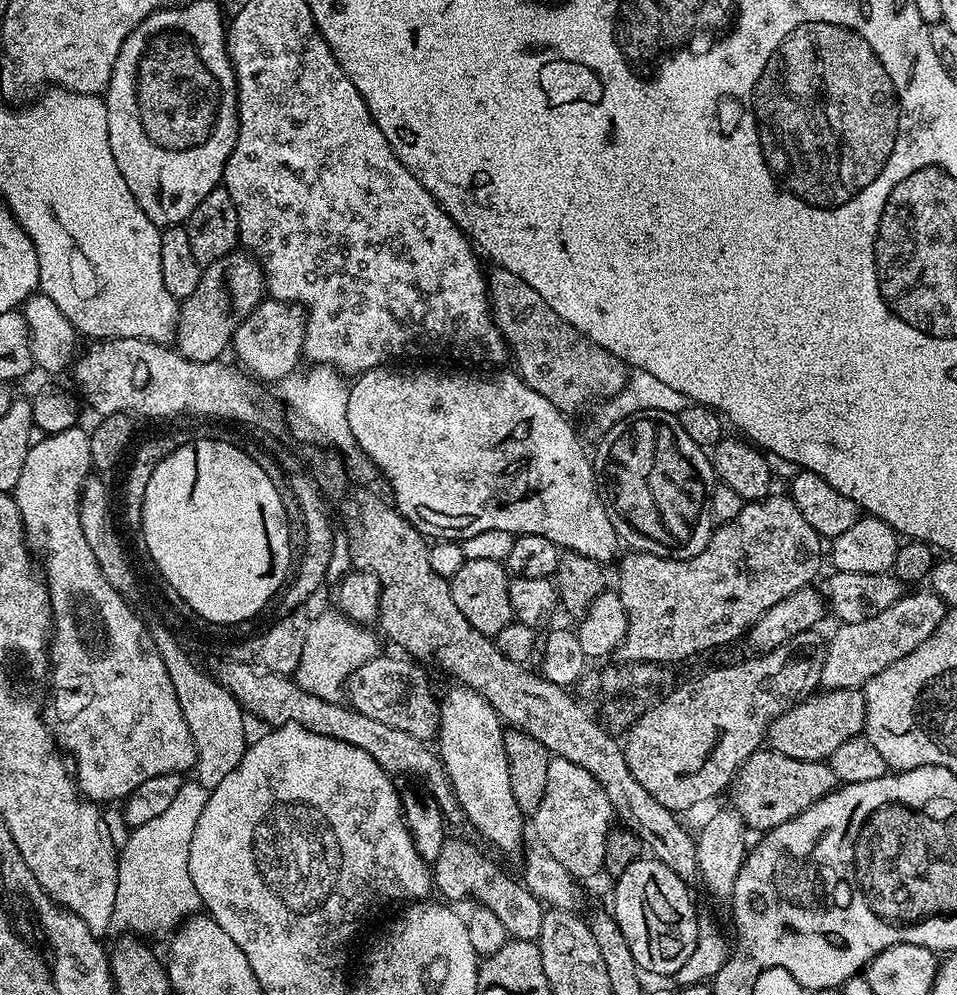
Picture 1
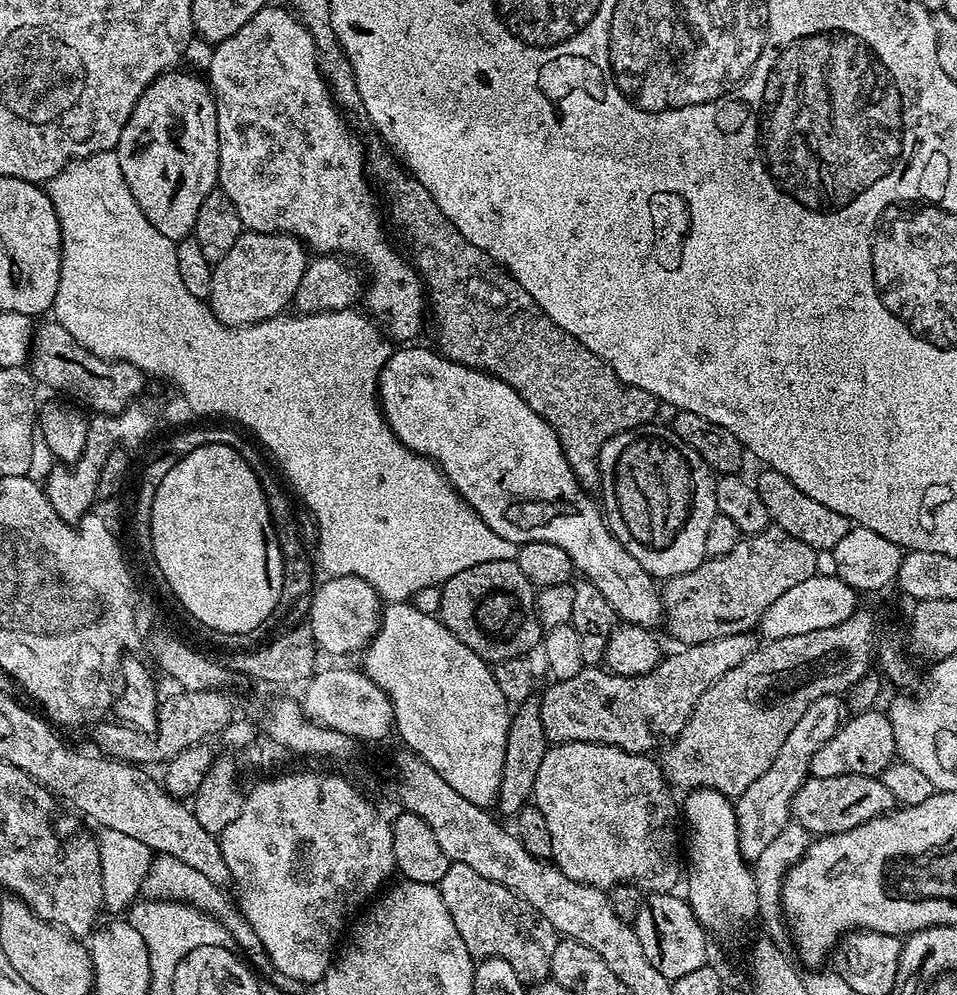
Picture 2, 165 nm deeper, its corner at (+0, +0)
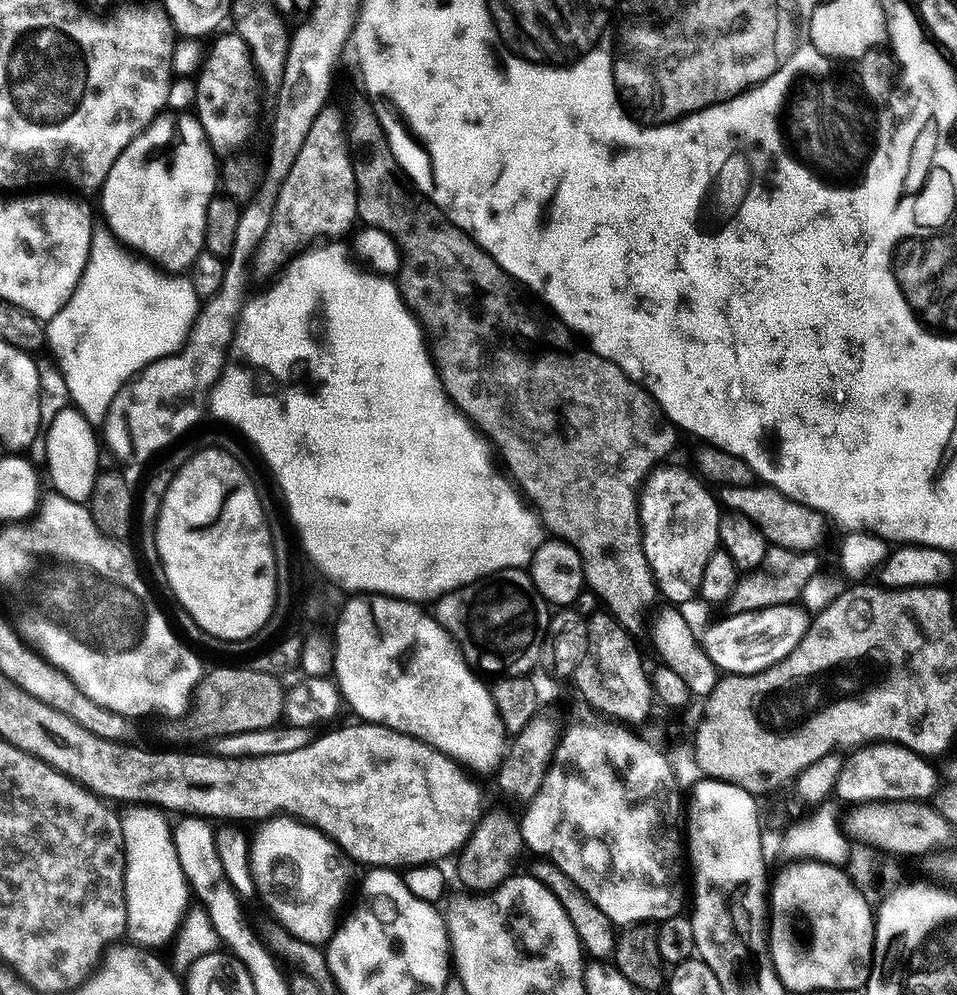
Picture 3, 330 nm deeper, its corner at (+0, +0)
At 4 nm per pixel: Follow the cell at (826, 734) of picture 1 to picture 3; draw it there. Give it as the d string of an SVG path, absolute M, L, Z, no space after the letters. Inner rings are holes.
M868 742L857 747L856 752L834 776L836 792L852 804L864 804L870 800L919 800L927 801L938 787L936 772L929 761L918 753L895 742Z

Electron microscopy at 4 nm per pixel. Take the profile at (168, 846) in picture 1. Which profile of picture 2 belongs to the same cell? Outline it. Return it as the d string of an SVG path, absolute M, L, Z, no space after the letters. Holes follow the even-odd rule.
M157 855L149 867L149 872L145 876L143 891L154 900L177 900L184 904L193 904L196 908L204 911L208 915L215 917L222 926L226 926L228 932L232 935L232 944L246 957L247 963L261 977L268 978L276 972L274 962L266 954L266 946L254 934L250 922L240 913L239 907L235 903L228 901L228 896L221 885L210 882L209 878L194 870L191 866L186 866L185 862L179 861L168 855Z

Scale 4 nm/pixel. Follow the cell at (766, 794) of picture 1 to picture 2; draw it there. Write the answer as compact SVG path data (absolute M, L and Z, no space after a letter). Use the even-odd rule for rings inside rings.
M842 774L834 778L818 778L809 775L802 787L794 794L792 799L792 820L801 824L813 837L819 838L838 834L846 830L854 830L854 826L862 826L879 816L887 816L897 807L898 801L886 790L886 786L879 776L863 776L862 774Z

